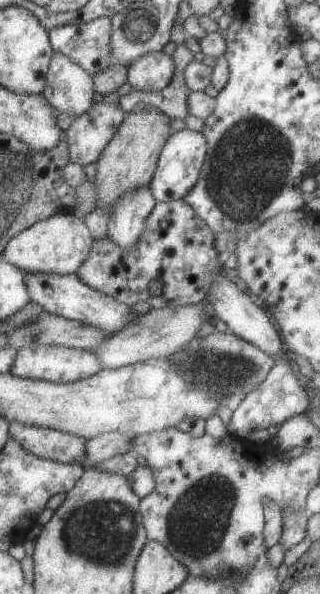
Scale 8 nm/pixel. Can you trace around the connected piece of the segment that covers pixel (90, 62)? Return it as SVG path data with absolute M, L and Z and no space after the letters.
M108 17L89 23L68 23L50 29L49 35L56 53L68 55L92 76L113 64L113 21Z

